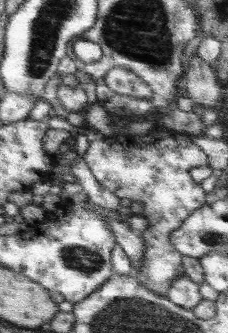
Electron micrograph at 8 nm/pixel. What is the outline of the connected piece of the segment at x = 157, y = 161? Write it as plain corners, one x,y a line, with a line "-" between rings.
155,126
146,135
130,135
126,137
114,137
102,139
100,142
91,142
82,158
86,161
88,168
94,178
105,186
112,194
118,198
131,198
132,202
142,202
144,204
144,215
150,221
150,227
140,232
145,244
145,253
142,257
142,269
136,273
138,282
148,290
153,291
158,296
166,297
166,293
173,286
173,282
185,276
182,266
182,254
170,241
170,236
180,229
182,224
194,212
204,206
206,193
192,179
188,170
196,166
209,166
209,158
206,153
196,146
190,139
190,133
172,130
164,126

